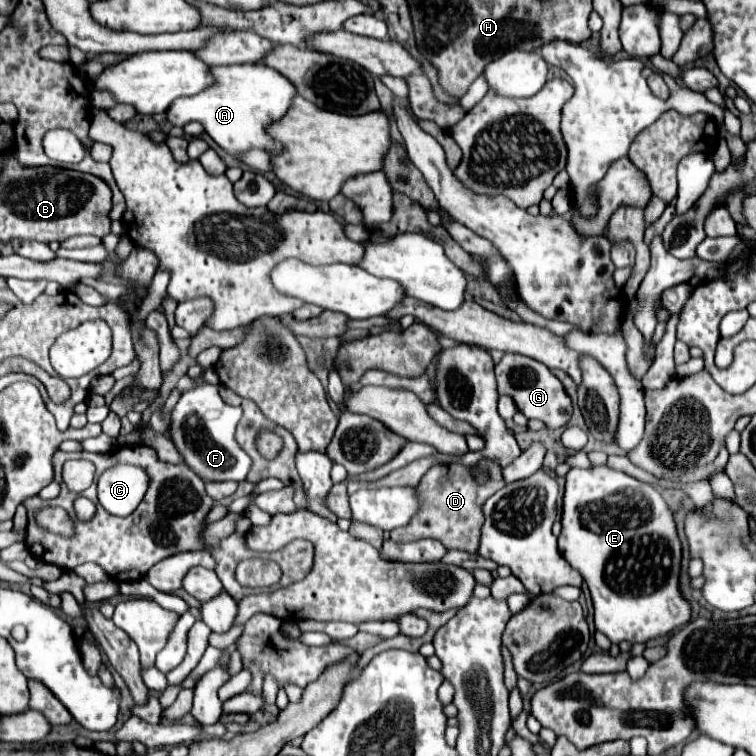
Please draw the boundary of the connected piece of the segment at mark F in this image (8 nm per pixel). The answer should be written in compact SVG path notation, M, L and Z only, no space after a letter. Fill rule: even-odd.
M199 384L181 394L177 406L171 412L171 440L185 458L185 464L203 480L235 480L247 478L251 458L235 442L235 426L241 418L241 408L233 408L223 402L217 386ZM189 416L197 418L195 426L187 426Z

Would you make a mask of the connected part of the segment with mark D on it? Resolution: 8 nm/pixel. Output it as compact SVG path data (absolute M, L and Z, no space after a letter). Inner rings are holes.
M483 460L481 466L487 468L491 474L489 482L485 482L481 486L473 480L469 470L463 468L463 464L449 464L449 466L437 464L437 466L433 466L431 472L427 472L421 478L421 484L419 484L419 492L421 492L419 498L425 500L425 504L421 504L423 508L417 512L419 516L415 516L415 520L411 520L405 528L393 530L391 540L411 542L411 540L421 540L421 538L435 538L435 540L441 540L447 548L475 552L479 546L479 530L483 524L481 506L491 494L495 494L499 488L505 486L505 480L501 476L501 468L495 462Z

